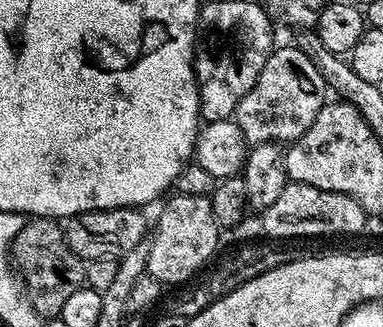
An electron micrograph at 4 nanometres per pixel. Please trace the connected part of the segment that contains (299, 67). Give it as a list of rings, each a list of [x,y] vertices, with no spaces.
[[[276,47],[265,62],[253,90],[241,98],[233,119],[248,145],[275,142],[283,146],[301,138],[301,134],[313,126],[313,118],[317,118],[328,96],[326,82],[301,49]]]

